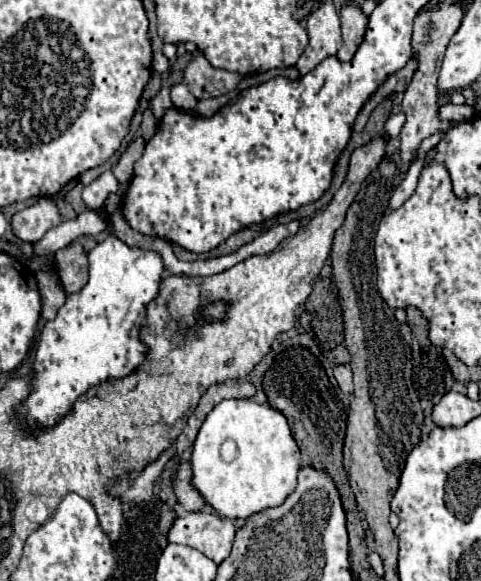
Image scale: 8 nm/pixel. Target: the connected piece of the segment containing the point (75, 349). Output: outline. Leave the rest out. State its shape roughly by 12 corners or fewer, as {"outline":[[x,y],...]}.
{"outline":[[115,235],[35,353],[21,403],[55,425],[91,385],[145,357],[139,329],[165,271]]}

